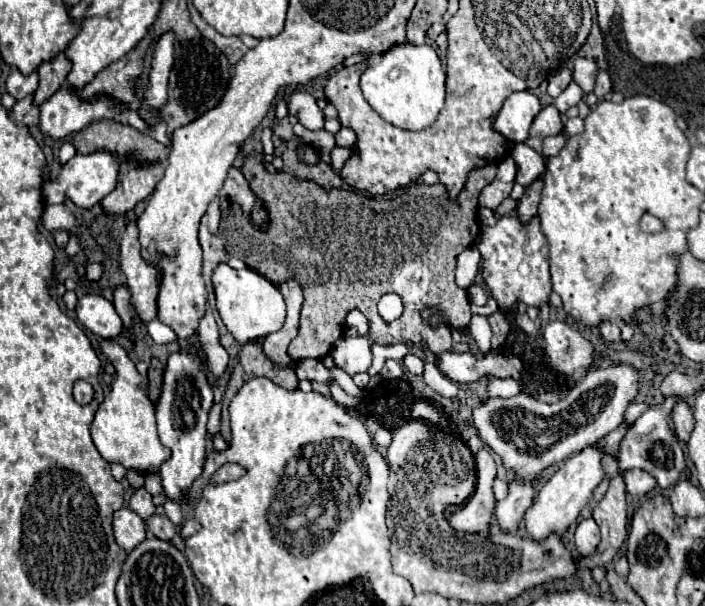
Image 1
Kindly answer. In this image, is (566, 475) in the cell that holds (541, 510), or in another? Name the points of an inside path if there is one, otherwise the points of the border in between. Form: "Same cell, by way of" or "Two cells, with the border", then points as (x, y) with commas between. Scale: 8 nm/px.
Same cell, by way of (564, 496)

